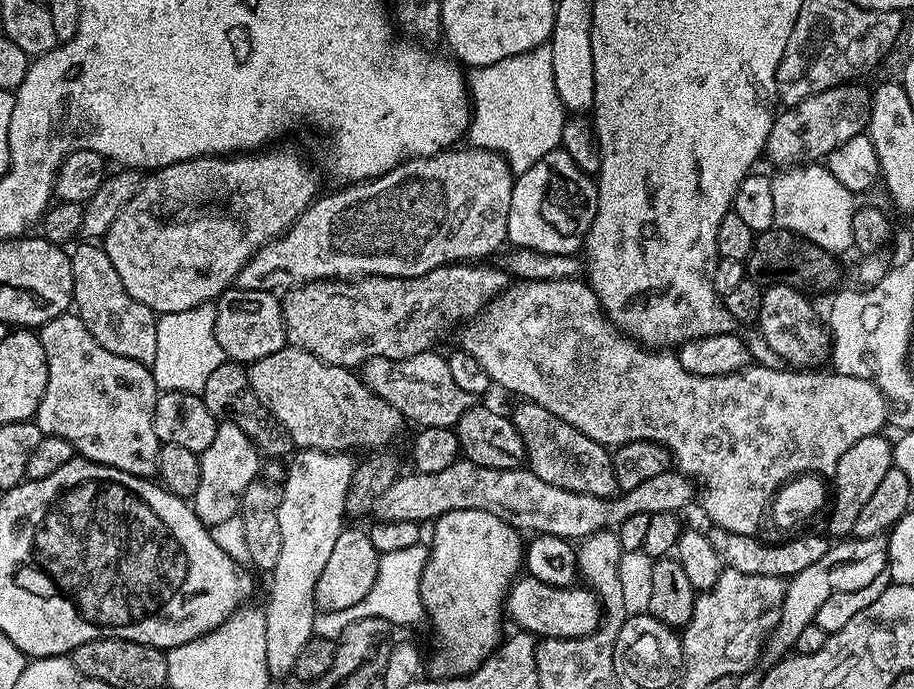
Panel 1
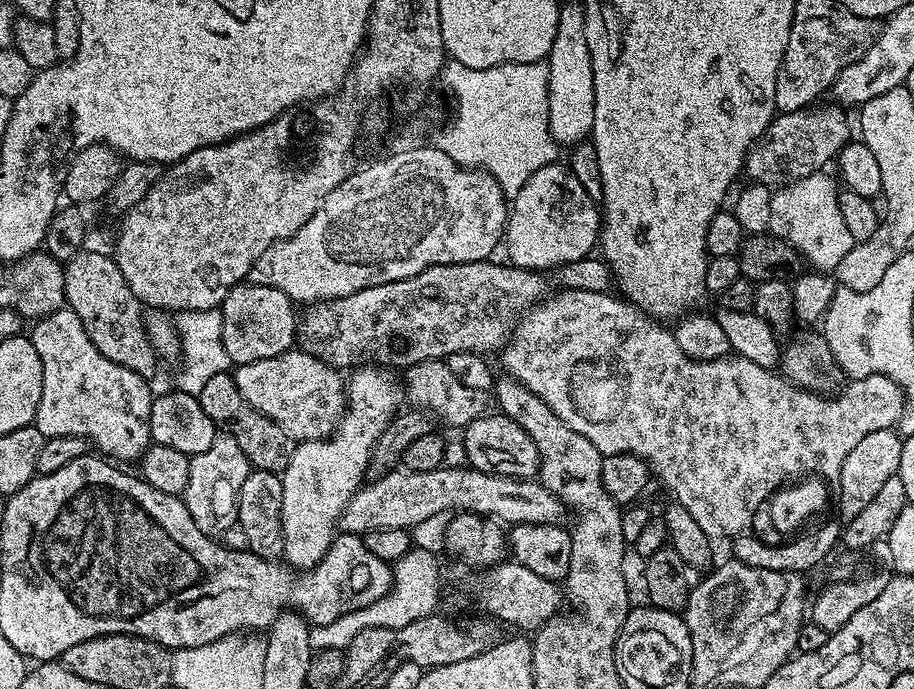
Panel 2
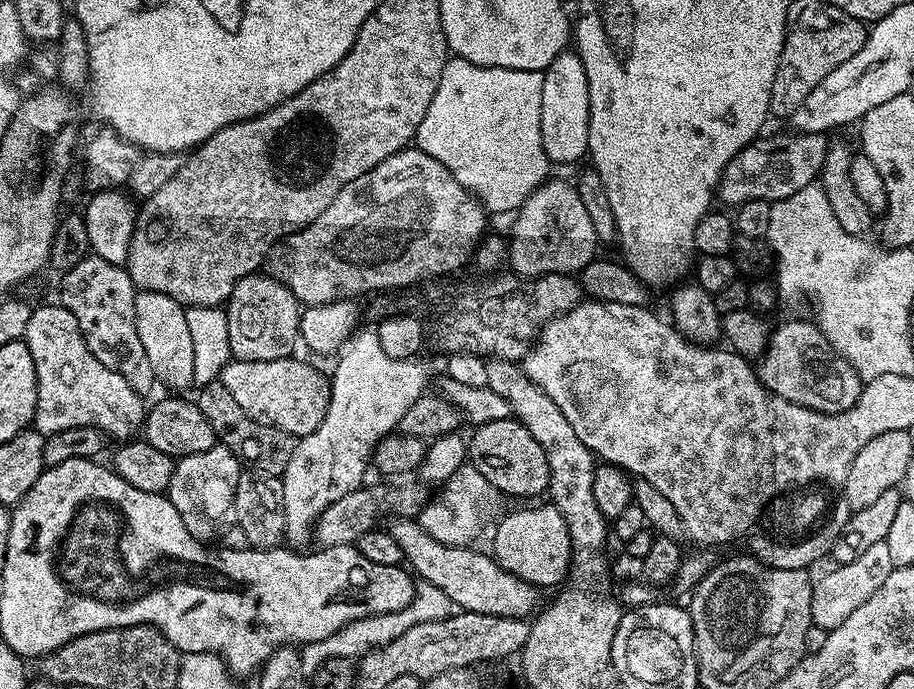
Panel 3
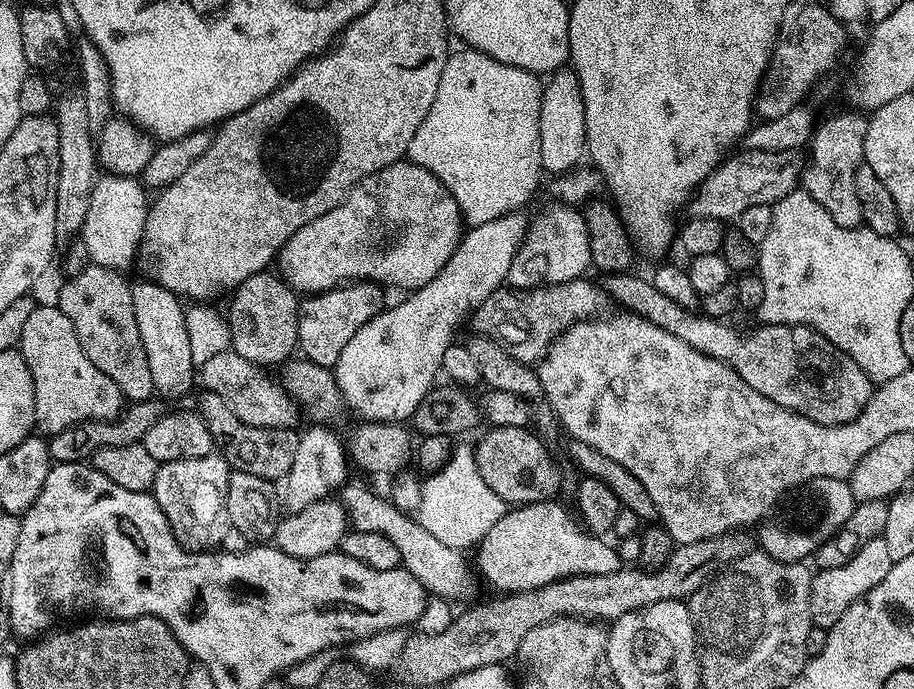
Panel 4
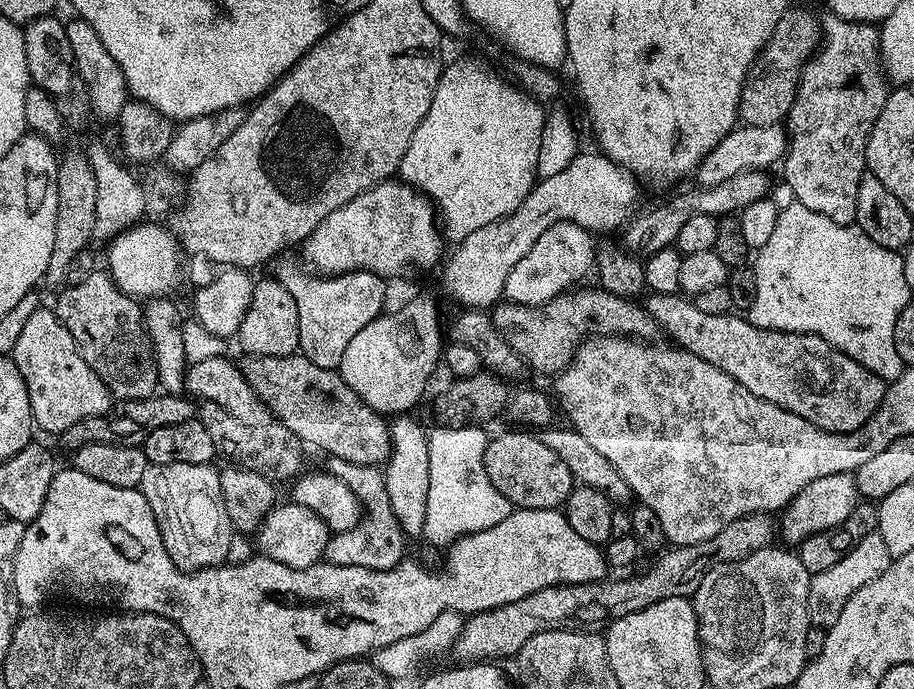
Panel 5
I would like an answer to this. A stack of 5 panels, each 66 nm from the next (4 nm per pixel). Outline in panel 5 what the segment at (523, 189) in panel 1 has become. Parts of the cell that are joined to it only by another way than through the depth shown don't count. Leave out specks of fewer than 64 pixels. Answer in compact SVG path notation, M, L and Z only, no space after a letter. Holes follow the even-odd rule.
M558 222L530 246L528 253L510 270L510 278L506 278L503 299L514 304L545 304L555 296L569 291L579 285L584 275L594 268L593 233L582 226L570 222Z

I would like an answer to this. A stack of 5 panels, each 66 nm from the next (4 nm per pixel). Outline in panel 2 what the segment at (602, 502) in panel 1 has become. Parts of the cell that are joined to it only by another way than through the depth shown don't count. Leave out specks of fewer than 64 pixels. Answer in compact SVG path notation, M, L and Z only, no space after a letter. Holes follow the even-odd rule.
M471 466L410 472L393 470L385 476L377 476L365 483L350 498L338 521L340 532L349 532L361 538L367 532L385 532L403 528L411 530L426 518L442 512L475 512L485 518L501 520L501 525L560 524L566 507L550 488L545 488L539 479L519 480L498 474L479 472Z

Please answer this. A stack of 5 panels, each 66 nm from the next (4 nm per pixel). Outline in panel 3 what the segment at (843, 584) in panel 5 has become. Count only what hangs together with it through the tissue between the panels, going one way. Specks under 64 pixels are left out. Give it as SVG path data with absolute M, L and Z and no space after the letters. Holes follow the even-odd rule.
M887 540L870 546L854 562L836 564L825 574L821 580L817 579L812 586L812 597L810 598L810 614L813 625L817 628L825 628L827 632L833 632L862 602L867 602L872 595L890 578L894 565L890 562L890 546Z

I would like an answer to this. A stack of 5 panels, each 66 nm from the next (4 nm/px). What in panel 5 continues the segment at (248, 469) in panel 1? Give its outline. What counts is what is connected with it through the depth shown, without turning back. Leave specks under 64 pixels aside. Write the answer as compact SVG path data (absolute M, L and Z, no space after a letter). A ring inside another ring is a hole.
M215 463L149 464L138 491L150 502L150 510L154 510L166 554L170 554L174 566L184 572L197 572L199 568L214 568L229 559L228 547L232 544L234 529L230 514L226 514L220 468Z

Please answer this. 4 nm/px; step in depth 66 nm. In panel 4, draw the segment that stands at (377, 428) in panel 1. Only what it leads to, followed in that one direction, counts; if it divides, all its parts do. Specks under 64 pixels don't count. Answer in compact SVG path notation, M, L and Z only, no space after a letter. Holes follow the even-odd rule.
M227 351L215 354L208 362L198 368L198 380L203 391L218 394L242 422L255 428L286 428L295 425L298 405L284 389L281 381L274 375L267 376L261 365L242 358L237 352Z

